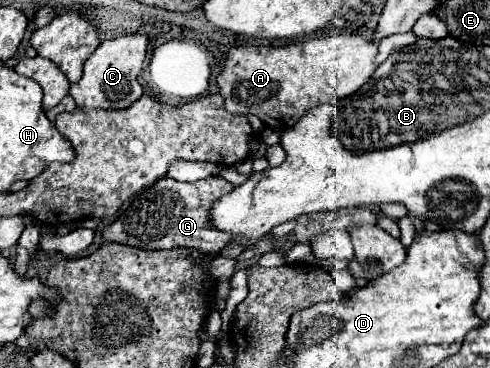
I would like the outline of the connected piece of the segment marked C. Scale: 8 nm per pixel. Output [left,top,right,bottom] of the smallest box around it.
[70,35,150,111]

